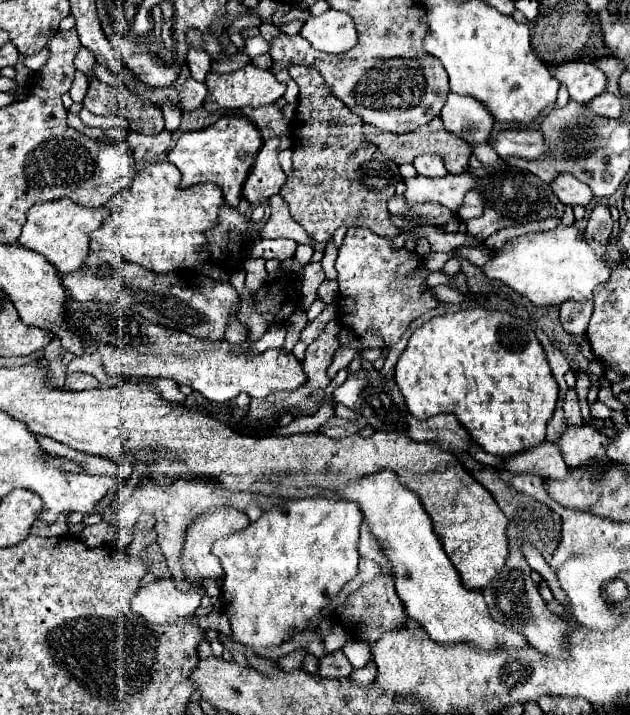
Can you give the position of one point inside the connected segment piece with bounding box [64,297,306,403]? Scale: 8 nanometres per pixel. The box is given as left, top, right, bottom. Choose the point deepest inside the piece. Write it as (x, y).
(130, 346)

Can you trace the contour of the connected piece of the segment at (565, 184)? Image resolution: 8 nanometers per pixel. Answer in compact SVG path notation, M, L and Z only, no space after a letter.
M560 175L550 187L564 205L588 205L592 201L590 187L572 175Z

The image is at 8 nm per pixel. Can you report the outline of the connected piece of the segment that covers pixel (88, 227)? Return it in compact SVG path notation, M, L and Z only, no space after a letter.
M58 199L34 205L26 215L26 225L22 229L22 235L18 237L18 243L22 247L32 247L34 251L42 253L58 271L60 277L74 273L82 267L86 255L88 255L88 243L90 233L98 229L106 219L106 209L88 209L82 205L76 205L70 199Z

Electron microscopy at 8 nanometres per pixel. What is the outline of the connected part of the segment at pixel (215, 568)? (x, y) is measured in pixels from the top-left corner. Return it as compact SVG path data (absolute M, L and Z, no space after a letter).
M216 507L212 509L210 513L204 513L200 515L192 527L188 527L186 531L186 541L184 541L184 547L182 547L182 557L180 557L180 565L182 565L182 571L188 579L220 579L222 575L222 565L218 561L218 557L212 555L212 543L224 535L230 535L234 531L242 531L246 525L248 525L248 515L238 511L238 509L232 509L232 507Z

